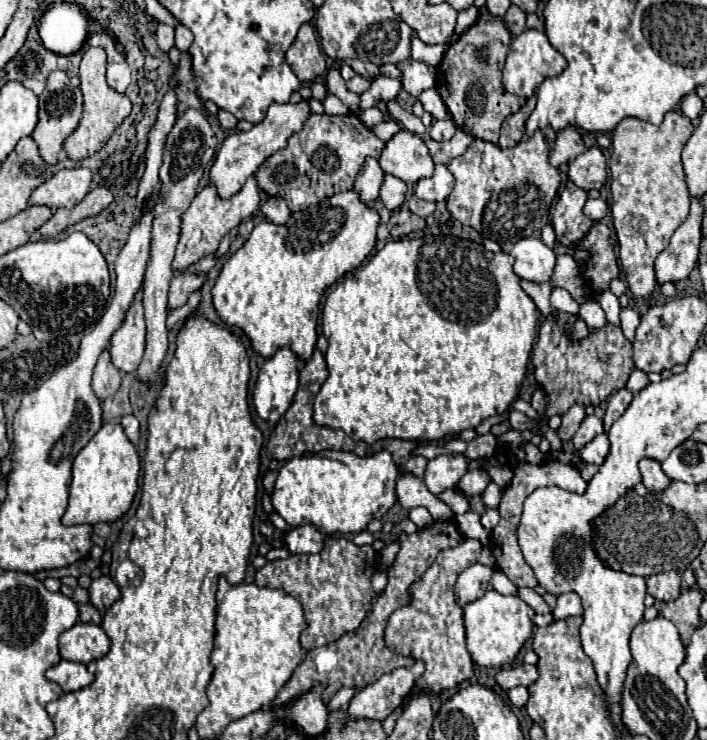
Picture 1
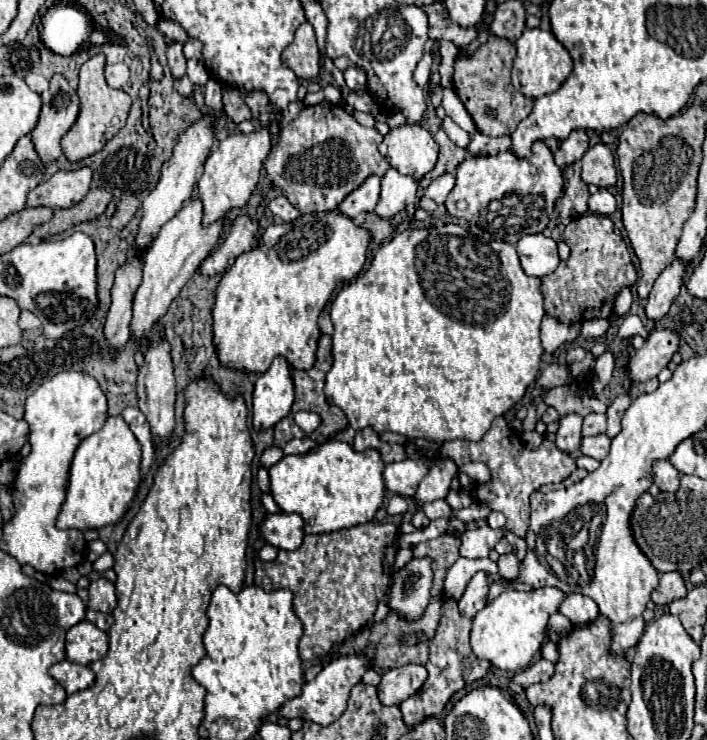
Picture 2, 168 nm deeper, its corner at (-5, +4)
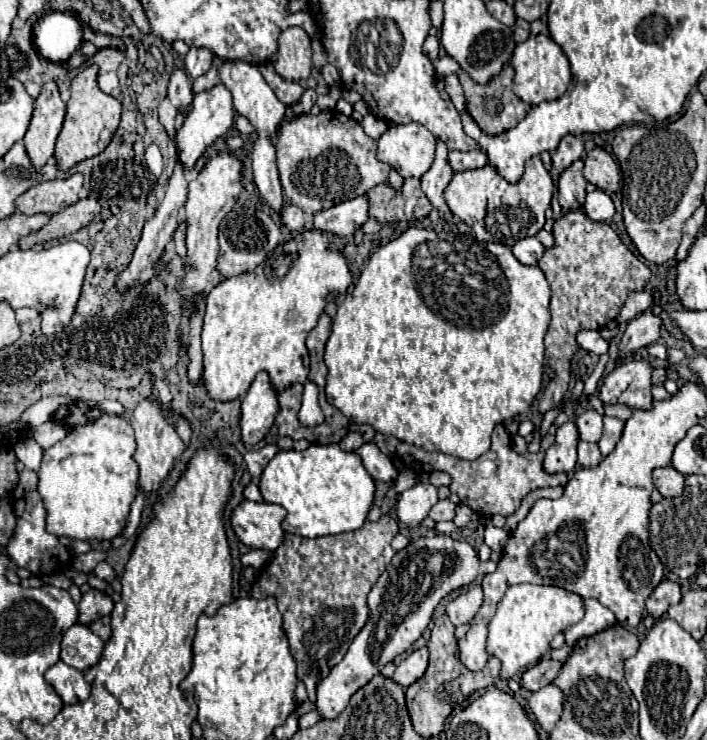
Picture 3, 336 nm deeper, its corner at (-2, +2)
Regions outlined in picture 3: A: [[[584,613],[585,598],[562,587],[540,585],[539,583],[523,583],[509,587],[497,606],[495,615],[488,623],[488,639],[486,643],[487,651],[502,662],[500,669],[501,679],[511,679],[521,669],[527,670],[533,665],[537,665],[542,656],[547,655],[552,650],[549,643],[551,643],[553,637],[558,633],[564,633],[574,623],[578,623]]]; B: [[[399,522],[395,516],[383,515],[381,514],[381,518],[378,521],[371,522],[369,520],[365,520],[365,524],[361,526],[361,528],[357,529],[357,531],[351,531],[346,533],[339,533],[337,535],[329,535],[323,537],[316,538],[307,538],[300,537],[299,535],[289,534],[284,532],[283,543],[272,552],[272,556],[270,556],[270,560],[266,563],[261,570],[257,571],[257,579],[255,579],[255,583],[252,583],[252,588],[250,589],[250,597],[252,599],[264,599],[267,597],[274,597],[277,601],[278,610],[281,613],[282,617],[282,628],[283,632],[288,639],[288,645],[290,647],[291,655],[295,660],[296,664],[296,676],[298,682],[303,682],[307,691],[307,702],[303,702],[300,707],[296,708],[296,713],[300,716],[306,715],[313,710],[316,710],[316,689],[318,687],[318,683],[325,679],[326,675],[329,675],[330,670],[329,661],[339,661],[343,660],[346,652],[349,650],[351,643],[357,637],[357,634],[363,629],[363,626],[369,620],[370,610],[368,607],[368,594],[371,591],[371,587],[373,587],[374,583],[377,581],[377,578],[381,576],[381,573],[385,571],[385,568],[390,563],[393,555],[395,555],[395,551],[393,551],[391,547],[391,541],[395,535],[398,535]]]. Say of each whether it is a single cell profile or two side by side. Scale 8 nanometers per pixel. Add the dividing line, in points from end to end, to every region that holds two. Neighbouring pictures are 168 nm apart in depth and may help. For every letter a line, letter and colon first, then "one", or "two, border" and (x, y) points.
A: one
B: one

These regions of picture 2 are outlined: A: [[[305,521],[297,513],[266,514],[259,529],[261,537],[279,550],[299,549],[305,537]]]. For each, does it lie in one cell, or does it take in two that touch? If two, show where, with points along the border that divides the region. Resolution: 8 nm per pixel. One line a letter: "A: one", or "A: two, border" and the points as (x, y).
A: one

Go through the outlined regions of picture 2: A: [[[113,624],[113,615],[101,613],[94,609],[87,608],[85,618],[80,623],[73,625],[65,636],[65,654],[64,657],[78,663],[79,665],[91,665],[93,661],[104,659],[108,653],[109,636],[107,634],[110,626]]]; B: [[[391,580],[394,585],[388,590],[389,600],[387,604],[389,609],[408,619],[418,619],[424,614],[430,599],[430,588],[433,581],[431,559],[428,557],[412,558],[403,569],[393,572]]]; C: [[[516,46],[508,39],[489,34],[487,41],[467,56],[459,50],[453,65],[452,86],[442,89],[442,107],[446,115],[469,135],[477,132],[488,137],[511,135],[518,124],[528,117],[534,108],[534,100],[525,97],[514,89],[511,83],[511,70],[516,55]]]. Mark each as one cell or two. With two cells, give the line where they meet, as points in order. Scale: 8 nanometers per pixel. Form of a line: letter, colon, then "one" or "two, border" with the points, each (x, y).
A: two, border (84, 618), (95, 624), (106, 632)
B: one
C: two, border (453, 88), (475, 124), (477, 131)

